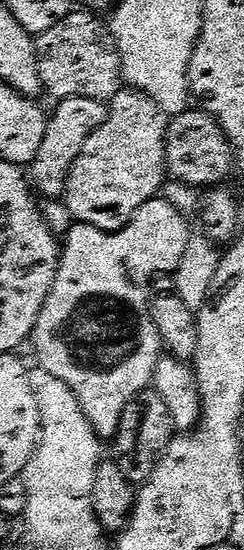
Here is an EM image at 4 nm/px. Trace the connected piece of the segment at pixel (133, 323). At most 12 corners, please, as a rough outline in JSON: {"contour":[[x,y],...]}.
{"contour":[[185,212],[73,222],[36,322],[39,366],[101,441],[162,354],[152,275]]}

